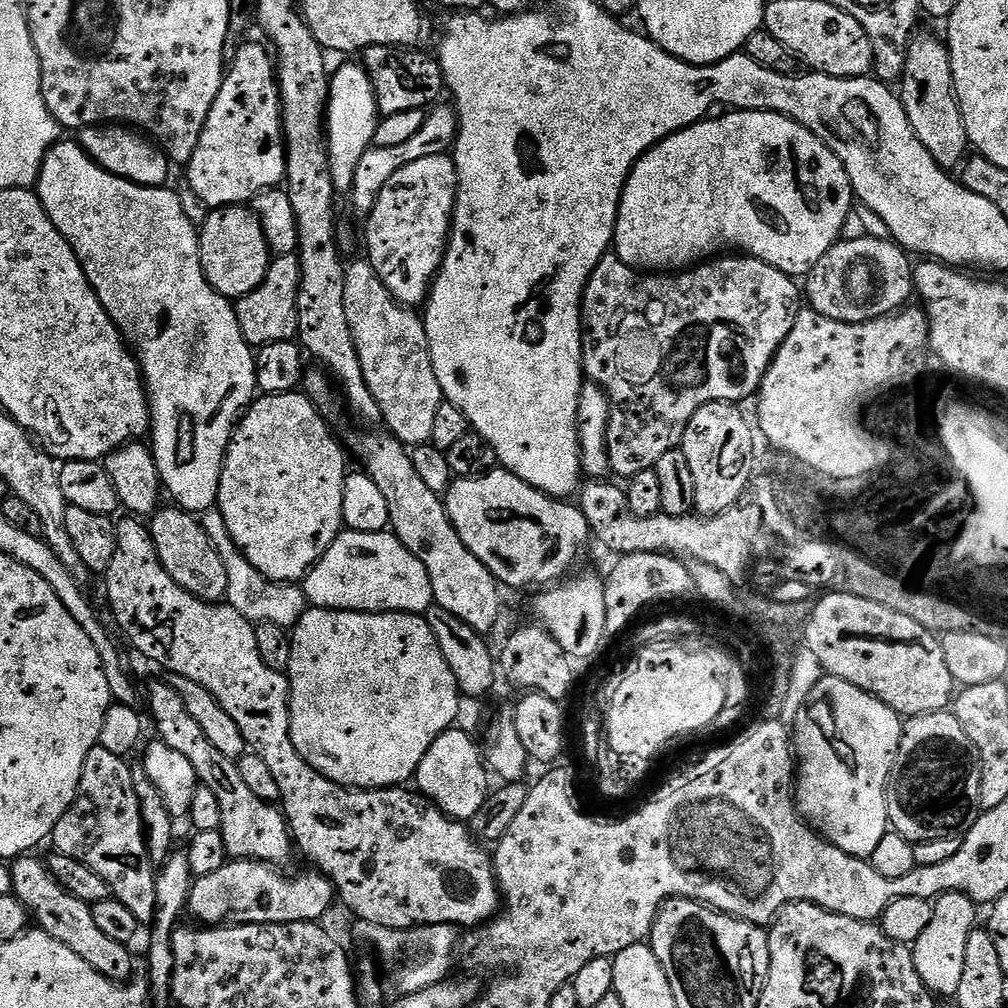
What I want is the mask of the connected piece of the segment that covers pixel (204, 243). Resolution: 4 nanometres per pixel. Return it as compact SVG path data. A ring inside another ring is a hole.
M248 206L214 208L209 211L204 225L198 229L200 261L208 285L218 294L235 302L250 294L268 273L270 253L260 219Z

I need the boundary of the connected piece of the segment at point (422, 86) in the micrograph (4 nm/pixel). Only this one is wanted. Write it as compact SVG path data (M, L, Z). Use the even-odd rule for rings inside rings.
M374 46L364 49L362 63L368 72L368 77L372 80L376 104L380 107L381 117L402 114L402 110L427 109L439 101L436 99L440 95L445 95L446 85L440 61L435 55L427 56L424 50Z

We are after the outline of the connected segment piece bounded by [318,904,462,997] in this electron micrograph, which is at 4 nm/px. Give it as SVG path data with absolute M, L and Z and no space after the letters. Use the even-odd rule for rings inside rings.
M334 904L326 910L318 921L320 928L344 951L351 951L351 946L366 944L374 948L380 958L383 970L388 974L388 988L397 997L420 993L429 986L449 979L456 964L461 931L454 924L424 924L422 927L394 928L381 926L365 919L353 918L344 912L343 907Z

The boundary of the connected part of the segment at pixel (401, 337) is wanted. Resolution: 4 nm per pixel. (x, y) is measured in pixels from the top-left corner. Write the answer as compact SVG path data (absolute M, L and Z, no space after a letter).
M360 258L347 265L346 278L346 322L350 322L350 334L354 334L354 350L358 350L358 362L362 362L362 374L374 402L378 402L380 414L387 431L397 436L406 446L427 444L434 434L434 418L438 406L445 403L442 386L438 386L438 374L434 374L434 362L430 358L430 346L426 338L423 319L416 316L411 307L399 304L390 290L368 265L367 259Z

